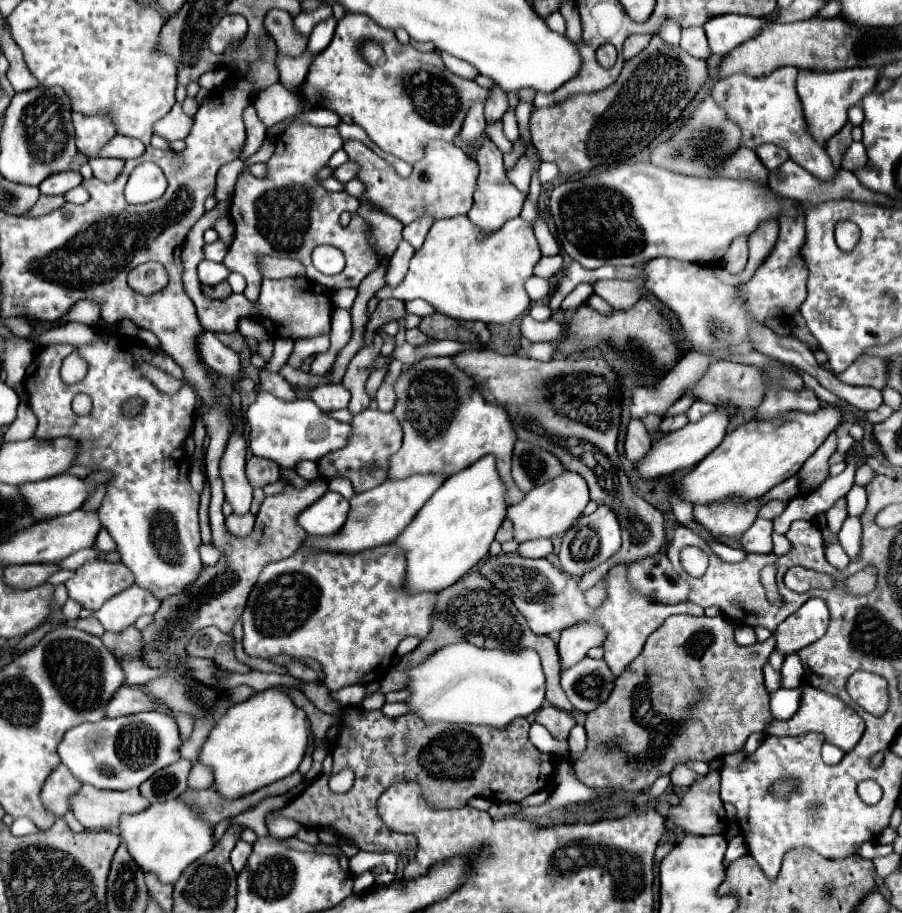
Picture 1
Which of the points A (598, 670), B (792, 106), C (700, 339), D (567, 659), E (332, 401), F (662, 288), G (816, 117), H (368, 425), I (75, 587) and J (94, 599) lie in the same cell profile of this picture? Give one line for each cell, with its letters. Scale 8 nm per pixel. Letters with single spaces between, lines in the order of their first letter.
A
B
C F
D
E
G
H
I J

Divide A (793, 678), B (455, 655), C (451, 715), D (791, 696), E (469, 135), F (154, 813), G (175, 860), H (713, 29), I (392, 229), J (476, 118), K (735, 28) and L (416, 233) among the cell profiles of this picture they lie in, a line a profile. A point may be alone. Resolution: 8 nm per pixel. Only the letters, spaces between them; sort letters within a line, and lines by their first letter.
A
B C
D
E J
F G
H K
I
L

